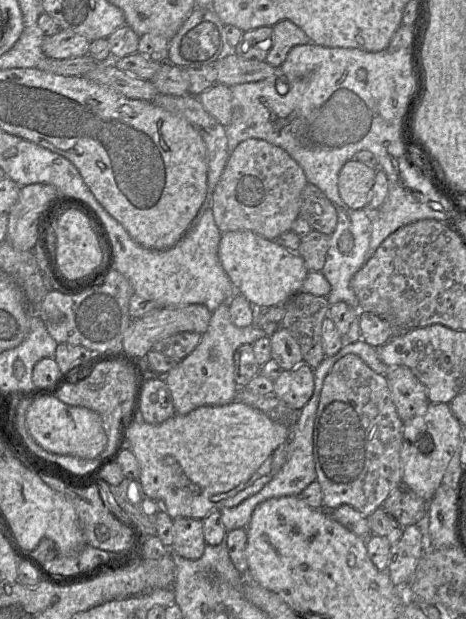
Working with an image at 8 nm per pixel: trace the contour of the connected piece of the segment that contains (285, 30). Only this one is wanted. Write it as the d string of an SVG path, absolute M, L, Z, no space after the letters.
M288 20L281 21L272 28L273 45L265 59L272 67L280 67L293 47L311 43L305 32Z

